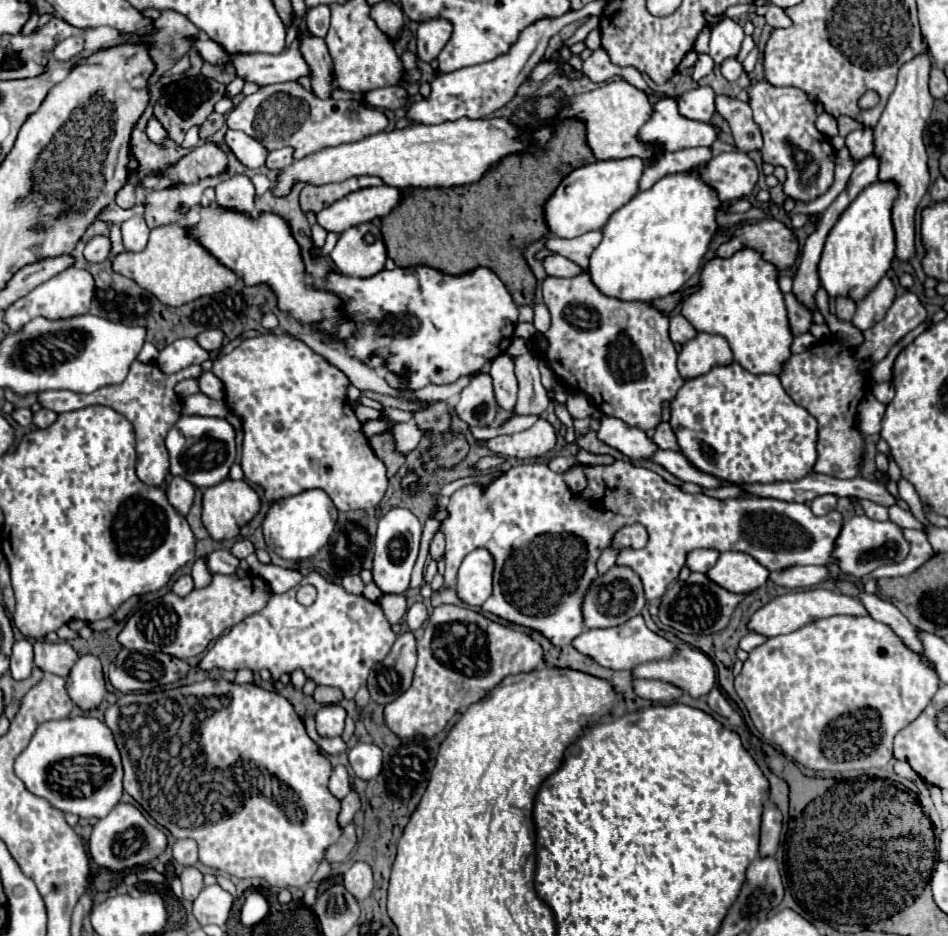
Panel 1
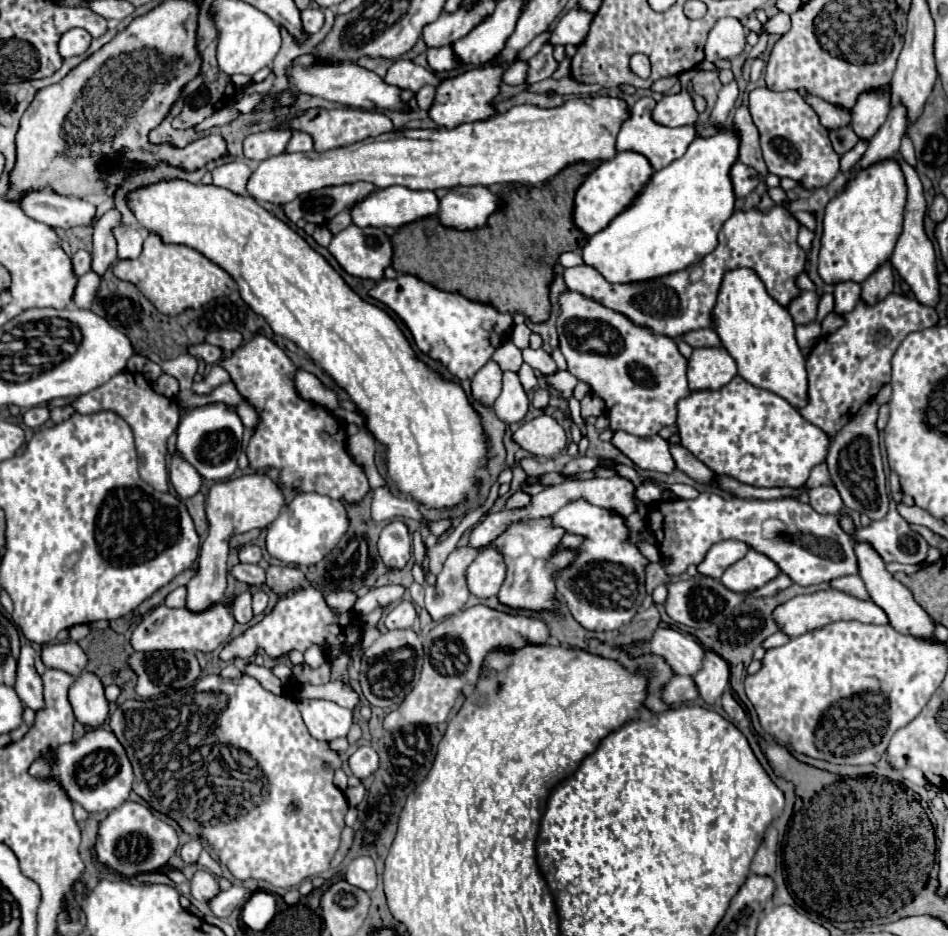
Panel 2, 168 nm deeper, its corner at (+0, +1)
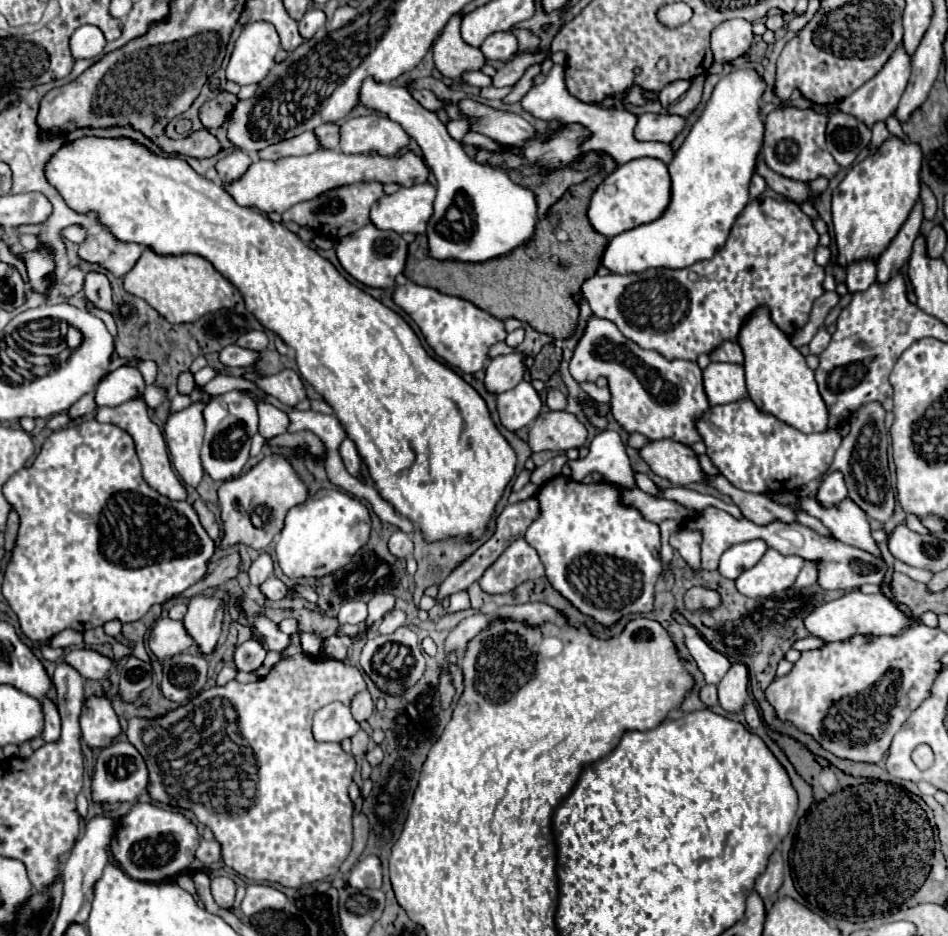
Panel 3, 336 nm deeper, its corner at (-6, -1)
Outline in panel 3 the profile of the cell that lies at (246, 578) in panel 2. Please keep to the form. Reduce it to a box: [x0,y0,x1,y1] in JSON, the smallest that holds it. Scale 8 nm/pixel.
[259,576,287,600]

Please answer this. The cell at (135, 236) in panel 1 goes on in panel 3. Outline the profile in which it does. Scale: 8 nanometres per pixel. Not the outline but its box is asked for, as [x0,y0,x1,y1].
[79,224,143,276]

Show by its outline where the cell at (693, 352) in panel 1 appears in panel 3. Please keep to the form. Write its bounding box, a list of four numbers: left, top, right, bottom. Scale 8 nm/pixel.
[703,362,747,406]

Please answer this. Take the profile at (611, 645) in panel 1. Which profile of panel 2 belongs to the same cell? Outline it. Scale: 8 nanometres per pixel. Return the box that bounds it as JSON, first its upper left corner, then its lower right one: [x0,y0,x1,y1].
[627,628,705,676]

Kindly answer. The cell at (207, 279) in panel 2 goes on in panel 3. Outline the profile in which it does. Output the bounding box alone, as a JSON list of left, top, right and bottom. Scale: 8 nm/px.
[125,248,241,324]

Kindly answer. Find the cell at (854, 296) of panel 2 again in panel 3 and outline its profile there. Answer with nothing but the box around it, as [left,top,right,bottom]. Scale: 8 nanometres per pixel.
[845,260,877,294]

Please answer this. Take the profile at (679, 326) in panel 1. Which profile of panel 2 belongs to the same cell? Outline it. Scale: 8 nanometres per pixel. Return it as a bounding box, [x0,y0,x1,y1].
[683,328,721,348]

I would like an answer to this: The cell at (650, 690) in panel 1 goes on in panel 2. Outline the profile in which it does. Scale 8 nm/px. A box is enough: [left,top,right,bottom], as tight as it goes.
[663,676,699,704]

